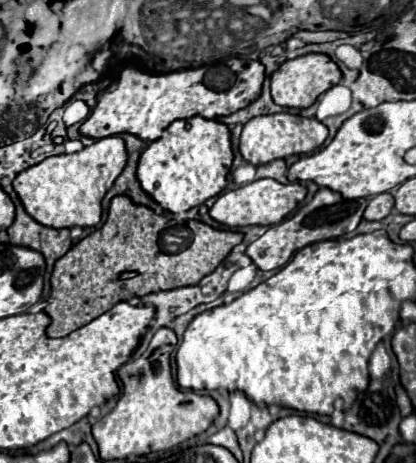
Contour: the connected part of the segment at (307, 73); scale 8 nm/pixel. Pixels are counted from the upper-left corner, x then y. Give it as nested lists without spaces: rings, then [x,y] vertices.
[[[308,53],[290,61],[284,61],[276,73],[272,73],[272,99],[282,107],[310,107],[324,91],[338,85],[342,79],[340,67],[324,53]]]

